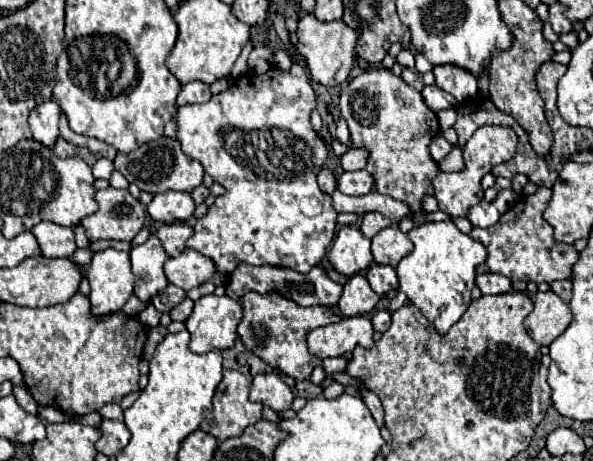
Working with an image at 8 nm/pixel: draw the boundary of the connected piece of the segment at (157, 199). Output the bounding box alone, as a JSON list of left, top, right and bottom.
[147,191,195,223]

